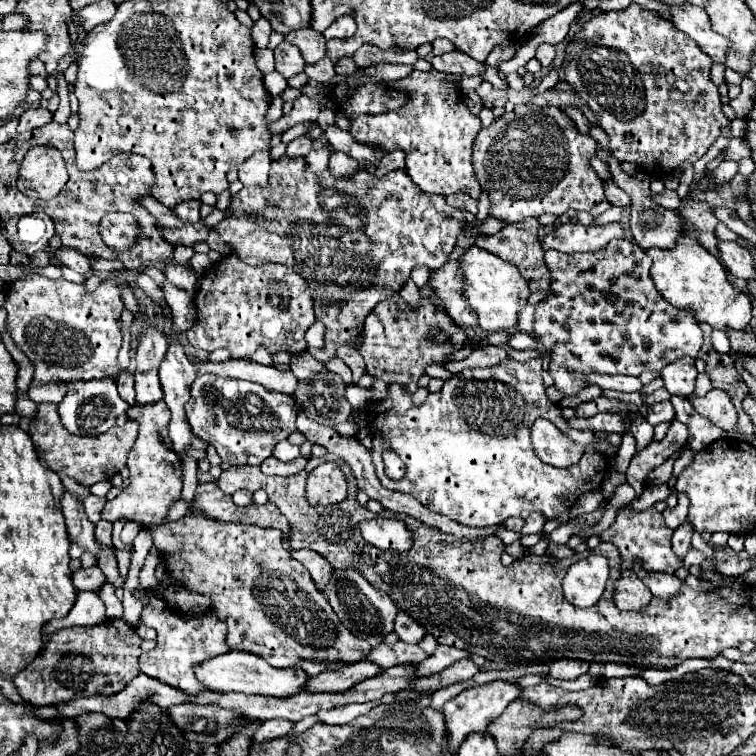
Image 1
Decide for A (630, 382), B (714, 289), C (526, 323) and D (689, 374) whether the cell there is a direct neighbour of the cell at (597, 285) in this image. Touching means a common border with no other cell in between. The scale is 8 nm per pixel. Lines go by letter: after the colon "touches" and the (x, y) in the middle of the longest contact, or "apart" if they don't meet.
A: touches (610, 374)
B: touches (661, 294)
C: touches (533, 319)
D: touches (678, 358)

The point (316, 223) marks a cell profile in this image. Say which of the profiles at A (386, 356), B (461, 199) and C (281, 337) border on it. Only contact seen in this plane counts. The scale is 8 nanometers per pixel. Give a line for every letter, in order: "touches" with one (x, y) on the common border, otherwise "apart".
A: touches (368, 313)
B: touches (456, 207)
C: touches (286, 266)

